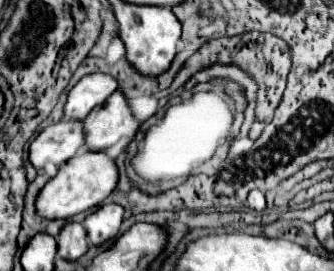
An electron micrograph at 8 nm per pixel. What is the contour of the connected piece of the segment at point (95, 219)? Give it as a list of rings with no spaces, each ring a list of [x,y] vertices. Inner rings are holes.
[[[109,203],[109,205],[101,205],[97,211],[89,213],[83,221],[85,231],[91,239],[93,245],[103,245],[105,241],[113,239],[119,233],[123,221],[123,207]]]

